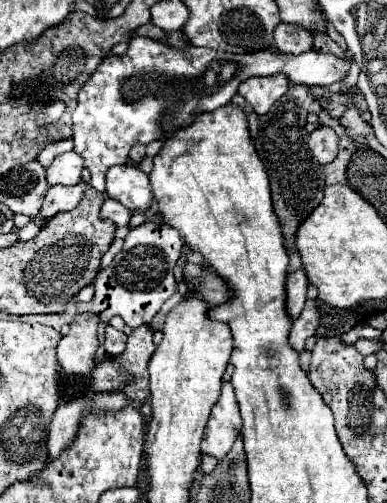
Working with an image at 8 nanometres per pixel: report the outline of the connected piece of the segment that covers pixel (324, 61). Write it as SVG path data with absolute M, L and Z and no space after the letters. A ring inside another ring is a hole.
M133 38L123 56L103 58L95 74L83 84L83 90L79 90L77 108L73 110L75 152L91 170L91 186L105 192L107 170L117 164L127 164L131 146L163 138L159 126L163 110L171 108L175 112L175 124L183 126L191 122L195 112L207 112L227 104L243 80L253 76L273 76L277 72L301 86L331 86L349 74L349 62L317 50L299 56L283 54L275 48L259 50L255 54L231 54L195 46L167 48L151 38ZM129 80L131 90L125 88ZM193 92L199 98L189 102L189 94Z

